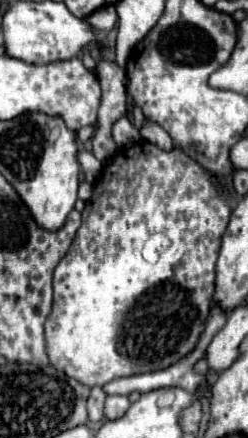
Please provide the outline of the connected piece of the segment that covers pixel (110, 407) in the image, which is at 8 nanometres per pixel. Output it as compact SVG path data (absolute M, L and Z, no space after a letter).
M109 395L105 399L105 419L119 419L125 415L129 407L129 399L125 395Z

